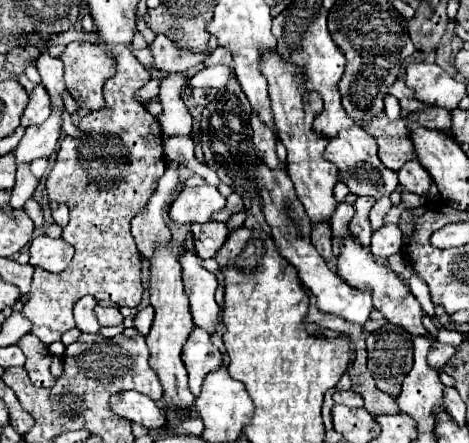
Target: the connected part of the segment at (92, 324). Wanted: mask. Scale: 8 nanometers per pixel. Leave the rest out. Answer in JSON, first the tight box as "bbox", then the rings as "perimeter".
{"bbox":[74,296,100,332],"perimeter":[[[84,296],[76,302],[74,306],[74,318],[76,318],[76,328],[80,332],[100,332],[100,322],[94,316],[94,306],[98,302],[92,296]]]}

